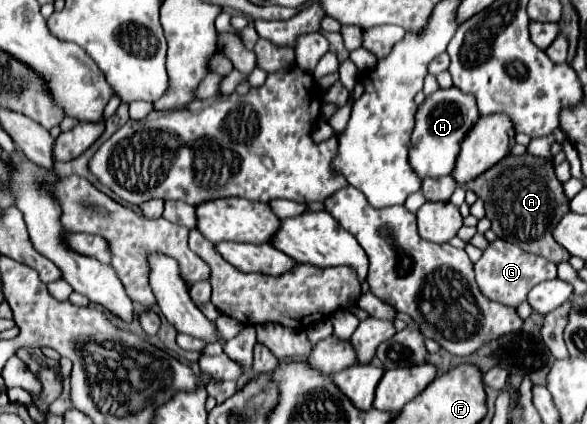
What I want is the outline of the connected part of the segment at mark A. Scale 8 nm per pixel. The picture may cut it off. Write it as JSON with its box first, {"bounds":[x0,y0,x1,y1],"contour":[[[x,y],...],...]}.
{"bounds":[463,153,571,263],"contour":[[[529,153],[519,157],[507,155],[495,167],[487,169],[477,179],[467,181],[463,187],[471,189],[479,199],[483,199],[487,219],[491,221],[491,229],[497,237],[507,239],[517,247],[541,255],[553,263],[561,263],[571,257],[561,251],[551,235],[555,223],[569,211],[569,199],[563,195],[563,187],[555,179],[551,163],[545,163]]]}

